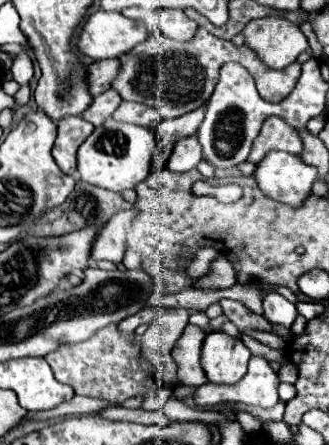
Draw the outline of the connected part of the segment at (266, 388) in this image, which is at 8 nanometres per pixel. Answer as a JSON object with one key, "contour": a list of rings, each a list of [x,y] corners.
{"contour":[[[253,355],[247,375],[237,385],[213,385],[205,383],[197,387],[193,399],[199,407],[213,407],[221,403],[245,403],[257,407],[273,407],[279,401],[277,395],[279,377],[271,369],[265,357]]]}

